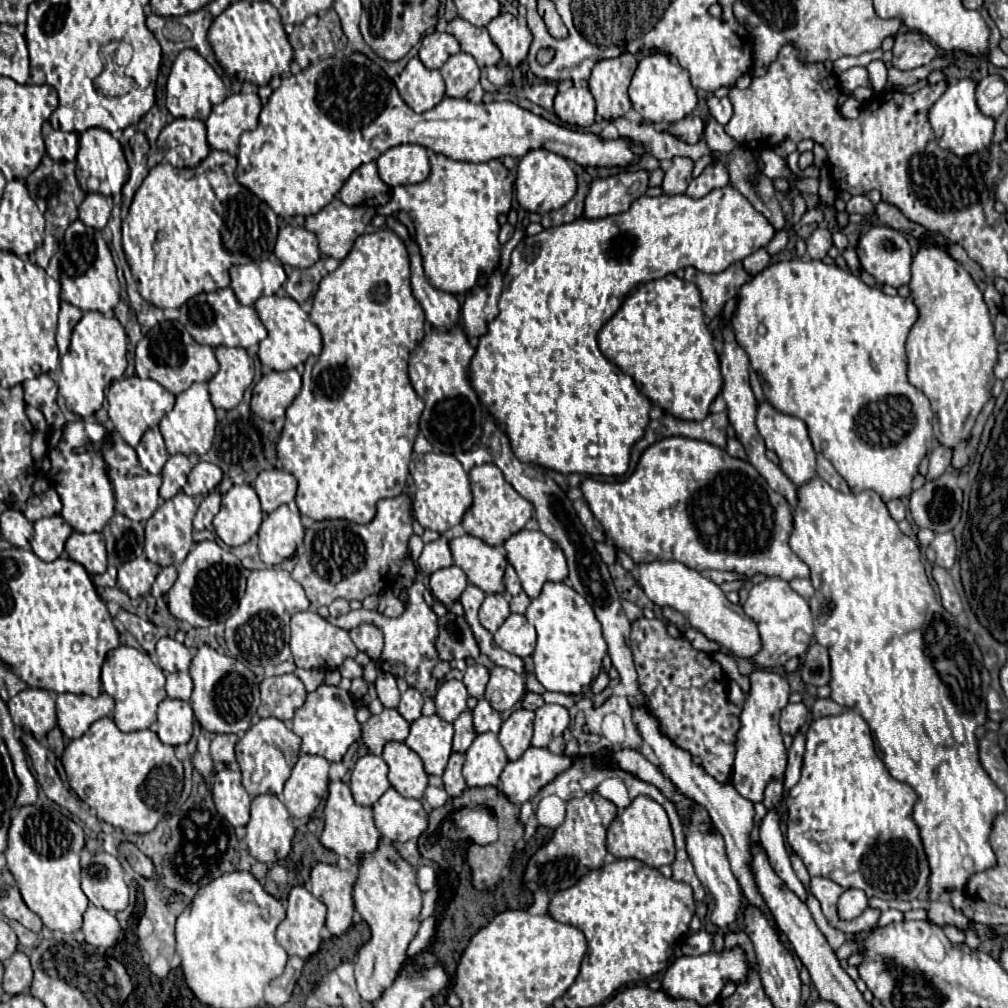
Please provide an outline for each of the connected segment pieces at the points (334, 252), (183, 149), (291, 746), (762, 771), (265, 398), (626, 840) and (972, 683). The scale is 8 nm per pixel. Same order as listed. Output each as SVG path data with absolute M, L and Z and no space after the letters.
M339 198L329 202L321 212L305 218L305 228L319 240L319 250L335 260L343 260L357 236L376 215L370 206L347 206Z
M175 118L161 130L157 146L163 150L165 159L175 168L190 168L187 166L199 164L209 154L205 122Z
M261 718L257 724L253 724L243 738L239 738L235 746L235 756L239 762L239 768L243 772L243 786L251 796L259 796L263 792L281 794L285 780L291 774L291 768L299 756L299 744L301 738L287 728L287 724L279 718Z
M755 670L749 674L749 696L743 702L739 722L741 728L737 732L735 742L735 764L731 774L731 784L735 790L751 802L763 800L763 788L771 778L783 778L787 768L787 750L783 746L783 734L779 730L779 714L787 706L789 700L789 682L771 670Z
M295 368L269 372L265 374L253 388L251 410L263 420L273 422L275 418L283 418L287 404L299 394L301 376Z
M637 796L633 802L619 814L607 830L607 850L615 858L637 858L651 868L661 868L675 860L675 844L669 826L667 812L649 796Z
M815 476L807 484L799 486L799 498L797 500L799 502L797 502L795 514L793 514L793 534L791 534L789 544L791 544L791 550L811 568L811 582L815 588L815 596L809 600L809 606L813 612L815 640L819 644L823 644L831 656L831 682L829 682L831 700L835 700L839 706L845 706L845 708L859 712L865 718L865 722L869 724L869 728L871 728L871 732L879 744L879 750L883 754L883 762L885 762L885 768L889 770L889 774L895 780L907 782L919 796L919 800L913 808L913 820L919 826L921 842L923 842L927 862L931 868L929 898L937 900L947 890L965 890L967 882L973 874L997 866L995 852L989 844L989 834L991 834L995 816L1005 812L1005 794L995 786L995 782L983 770L983 766L979 762L979 744L977 744L977 736L975 736L977 726L985 724L985 720L987 720L985 698L987 698L987 692L991 688L991 676L989 676L987 668L983 666L981 648L977 646L973 632L969 632L965 628L957 628L957 618L951 616L939 604L939 600L935 600L935 592L933 592L933 588L927 580L925 568L921 564L921 552L919 552L917 542L909 536L903 536L897 522L889 516L887 506L879 498L879 494L875 494L871 490L865 490L861 494L841 494L839 490L833 490L823 478Z

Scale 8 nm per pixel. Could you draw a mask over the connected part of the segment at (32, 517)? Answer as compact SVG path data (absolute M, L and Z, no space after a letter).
M47 490L39 496L33 496L27 502L27 508L23 510L23 514L27 516L29 522L37 522L39 518L55 516L59 512L61 512L61 500L59 500L59 494L55 490Z

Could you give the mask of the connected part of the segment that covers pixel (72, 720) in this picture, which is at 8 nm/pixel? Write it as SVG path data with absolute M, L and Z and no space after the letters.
M101 692L97 698L87 694L59 694L57 696L57 720L59 728L67 738L79 738L87 728L113 712L113 700L109 694Z

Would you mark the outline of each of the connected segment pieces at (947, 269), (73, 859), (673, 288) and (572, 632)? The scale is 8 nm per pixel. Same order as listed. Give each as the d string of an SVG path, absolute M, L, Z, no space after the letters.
M929 238L919 244L911 264L909 296L919 308L919 318L907 334L909 382L923 390L935 414L933 432L939 444L955 448L961 440L969 438L977 414L995 384L993 368L997 362L997 340L993 336L993 322L969 272L961 262L953 260L945 246Z
M31 804L17 810L9 826L7 868L15 876L25 904L39 914L49 930L75 932L81 928L87 896L81 890L79 852L83 850L83 828L65 816L57 804Z
M667 274L659 280L639 286L621 304L617 314L603 324L597 334L599 350L603 356L619 366L619 370L635 380L635 386L661 410L679 420L703 420L709 414L709 404L715 400L723 386L719 356L713 346L713 336L703 320L703 306L699 290L693 282Z
M545 582L541 594L531 600L525 618L537 630L537 646L531 654L537 680L551 692L587 692L601 672L601 658L607 654L601 624L587 600L565 582Z

